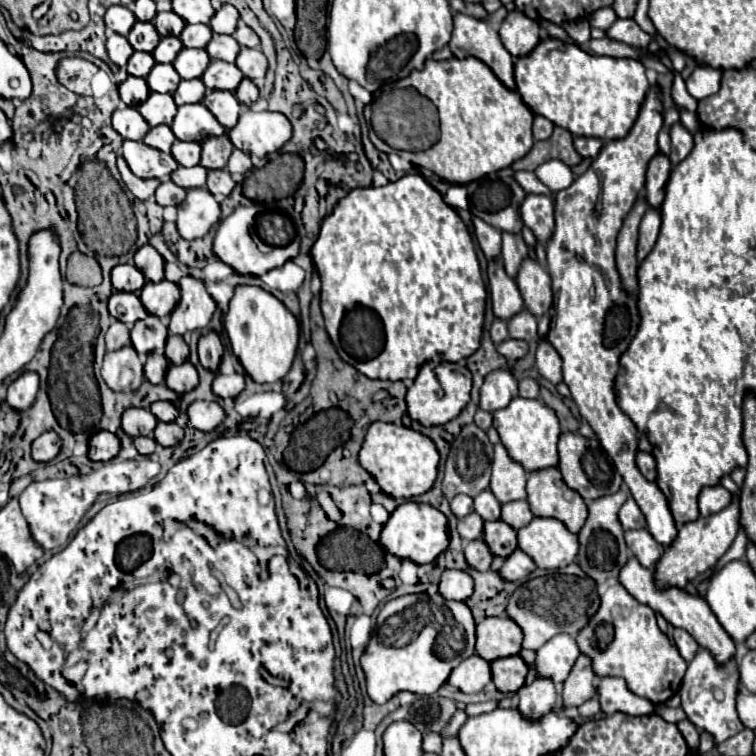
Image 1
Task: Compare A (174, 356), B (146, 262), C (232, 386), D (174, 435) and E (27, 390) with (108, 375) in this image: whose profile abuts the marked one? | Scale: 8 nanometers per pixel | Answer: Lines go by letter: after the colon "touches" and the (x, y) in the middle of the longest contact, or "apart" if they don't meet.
A: apart
B: apart
C: apart
D: apart
E: apart

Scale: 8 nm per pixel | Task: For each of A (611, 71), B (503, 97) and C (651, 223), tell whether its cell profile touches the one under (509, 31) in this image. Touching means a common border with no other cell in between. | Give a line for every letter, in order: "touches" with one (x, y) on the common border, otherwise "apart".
A: touches (530, 50)
B: apart
C: apart

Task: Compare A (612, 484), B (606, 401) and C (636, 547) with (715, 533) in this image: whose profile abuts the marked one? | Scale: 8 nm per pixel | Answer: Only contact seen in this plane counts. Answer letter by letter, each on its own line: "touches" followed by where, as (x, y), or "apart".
A: apart
B: touches (674, 540)
C: touches (660, 558)

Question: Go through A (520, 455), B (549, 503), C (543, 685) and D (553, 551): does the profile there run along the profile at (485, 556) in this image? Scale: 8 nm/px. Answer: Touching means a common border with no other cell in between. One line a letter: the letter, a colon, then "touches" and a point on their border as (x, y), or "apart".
A: apart
B: apart
C: apart
D: apart

